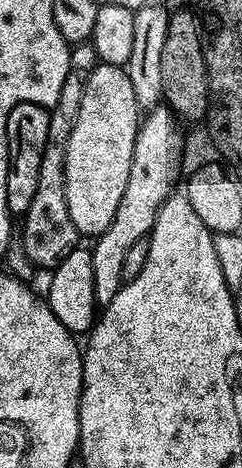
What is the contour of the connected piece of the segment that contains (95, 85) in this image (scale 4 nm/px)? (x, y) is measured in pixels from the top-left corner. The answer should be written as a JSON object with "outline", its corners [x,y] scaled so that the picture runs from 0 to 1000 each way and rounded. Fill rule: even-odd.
{"outline":[[[393,139],[355,173],[347,203],[331,212],[331,237],[298,271],[298,288],[273,301],[273,432],[281,459],[343,509],[401,511],[479,468],[479,442],[517,429],[537,404],[537,359],[554,346],[554,308],[570,295],[579,235],[562,220],[562,194],[545,194],[545,169],[496,139]]]}

